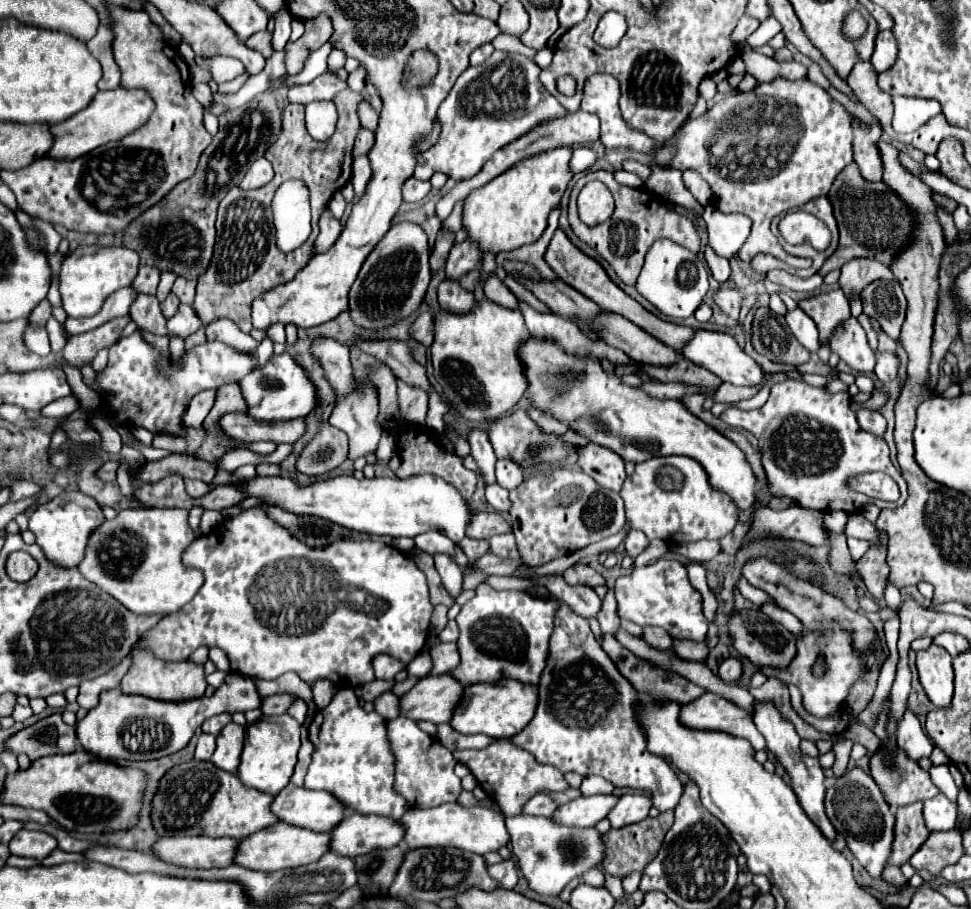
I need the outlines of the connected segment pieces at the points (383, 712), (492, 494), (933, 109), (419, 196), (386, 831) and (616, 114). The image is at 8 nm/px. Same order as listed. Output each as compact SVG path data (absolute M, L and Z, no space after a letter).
M387 694L375 698L375 700L373 700L373 704L375 704L375 712L377 712L379 716L387 718L387 720L397 718L397 710L399 710L397 700L399 700L397 696L387 696Z
M491 484L491 488L485 488L485 498L497 512L509 512L509 508L511 508L509 492L505 488L501 488L499 484Z
M891 96L893 98L893 130L895 132L913 132L923 126L929 118L941 112L937 100L917 100L907 96Z
M409 178L409 180L403 184L403 200L405 200L405 202L421 202L421 200L427 196L429 190L431 190L431 184L429 184L429 182Z
M347 814L333 830L329 850L341 856L361 856L371 850L391 848L401 842L403 828L383 816Z
M593 74L585 80L585 88L583 88L583 100L581 100L581 110L585 112L593 112L599 116L601 120L601 142L607 148L629 148L633 152L639 152L643 156L653 156L653 152L657 150L657 144L653 138L649 138L645 132L631 128L629 124L625 124L621 110L619 110L619 98L617 98L617 90L619 90L619 82L611 76L611 74Z

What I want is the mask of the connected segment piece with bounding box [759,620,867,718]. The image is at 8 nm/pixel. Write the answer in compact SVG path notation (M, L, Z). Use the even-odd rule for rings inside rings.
M823 620L817 624L817 628L803 628L803 636L797 640L797 654L787 668L765 666L759 670L767 678L779 678L783 684L795 684L803 696L803 708L817 718L827 718L827 716L833 716L833 714L845 710L845 700L849 696L851 686L867 670L859 658L861 656L853 644L851 632L845 630L835 620ZM819 652L825 656L825 664L827 664L827 672L821 678L811 674L811 668L817 662Z

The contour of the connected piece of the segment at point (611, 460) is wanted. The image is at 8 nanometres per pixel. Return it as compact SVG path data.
M599 444L583 446L583 452L579 452L579 466L585 474L593 476L599 486L615 492L621 490L627 478L623 458L617 452Z

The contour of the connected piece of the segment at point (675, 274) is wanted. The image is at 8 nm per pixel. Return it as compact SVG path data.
M657 240L645 256L645 266L639 274L639 282L635 288L663 314L673 318L689 318L699 308L699 304L707 294L707 288L709 288L707 278L709 274L707 274L705 262L699 260L695 252L671 240Z

